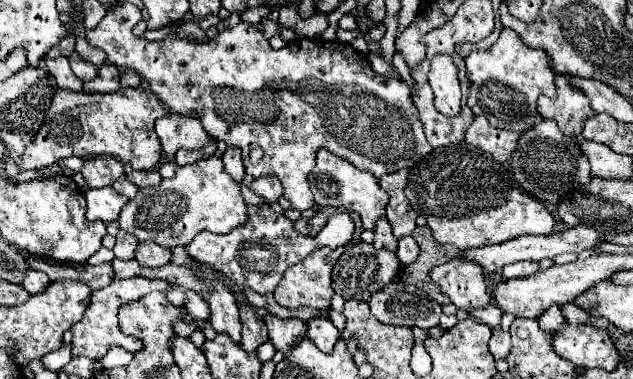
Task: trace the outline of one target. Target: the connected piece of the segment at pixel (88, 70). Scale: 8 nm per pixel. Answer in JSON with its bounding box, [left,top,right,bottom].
[69,51,97,81]

